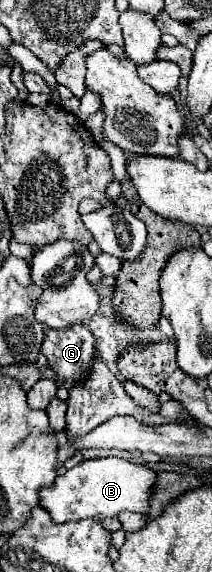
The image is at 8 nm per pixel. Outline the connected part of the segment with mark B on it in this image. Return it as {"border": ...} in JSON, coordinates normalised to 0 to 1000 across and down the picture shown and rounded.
{"border":[[[462,799],[462,802],[415,802],[415,806],[387,806],[368,816],[340,816],[311,830],[264,834],[255,851],[198,855],[189,858],[189,883],[217,886],[217,893],[236,893],[245,907],[264,914],[377,911],[377,907],[415,907],[415,904],[462,904],[462,907],[557,904],[575,893],[689,897],[708,890],[708,872],[717,872],[736,841],[745,841],[745,830],[736,830],[726,820],[708,820],[689,813],[623,809],[623,806],[585,802],[585,799]]]}

